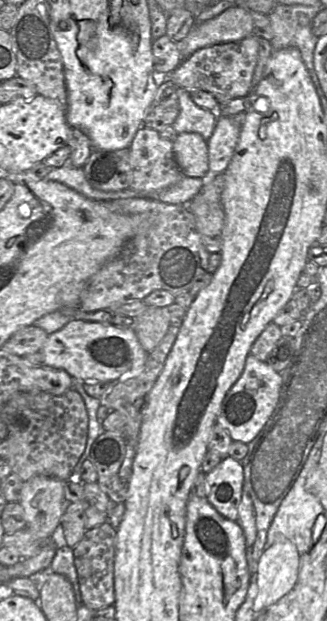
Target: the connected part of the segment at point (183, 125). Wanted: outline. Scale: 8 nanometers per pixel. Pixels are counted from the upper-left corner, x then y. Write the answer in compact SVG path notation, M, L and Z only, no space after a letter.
M177 87L177 97L179 104L179 114L171 125L177 134L193 132L200 134L206 141L211 137L217 114L214 111L197 106L188 91Z

